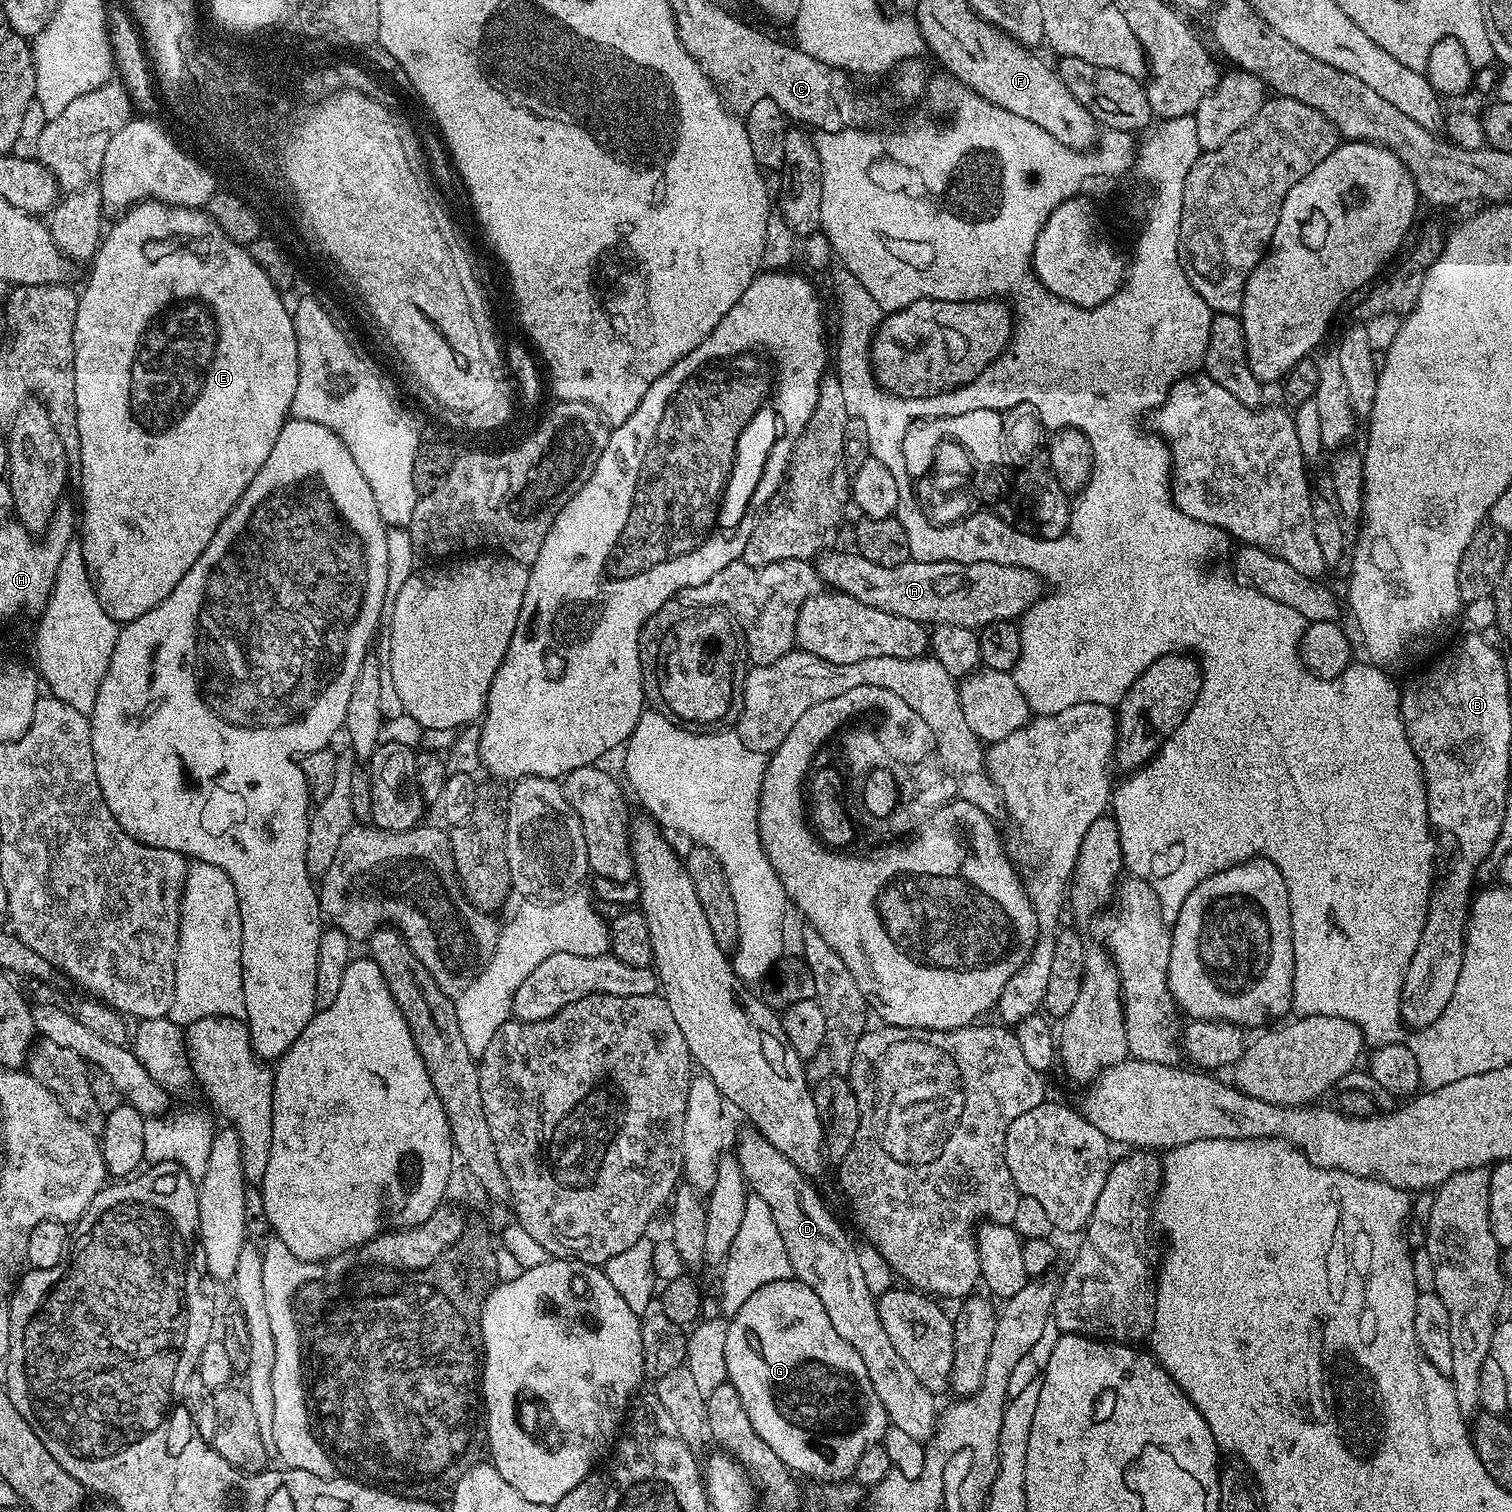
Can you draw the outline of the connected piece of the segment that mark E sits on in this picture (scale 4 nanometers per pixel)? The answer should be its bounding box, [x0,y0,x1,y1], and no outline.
[74,200,298,626]

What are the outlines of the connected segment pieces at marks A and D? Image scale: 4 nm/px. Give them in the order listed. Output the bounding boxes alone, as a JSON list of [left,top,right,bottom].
[[814,550,1046,628],[734,1126,937,1441]]

